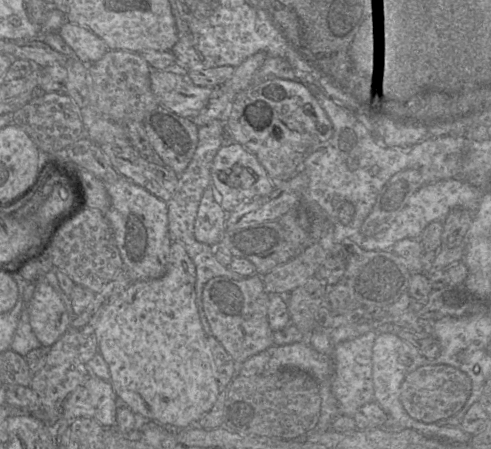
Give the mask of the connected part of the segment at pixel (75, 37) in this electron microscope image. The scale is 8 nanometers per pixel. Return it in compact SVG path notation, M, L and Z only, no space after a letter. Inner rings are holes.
M66 20L59 34L86 65L99 61L108 51L107 44L91 30Z

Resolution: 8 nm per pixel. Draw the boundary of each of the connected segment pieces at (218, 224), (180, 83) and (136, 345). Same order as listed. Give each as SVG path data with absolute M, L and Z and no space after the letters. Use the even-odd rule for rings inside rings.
M211 185L204 191L194 227L196 240L209 246L217 246L226 231L226 212L221 207L216 193Z
M152 69L151 90L159 102L179 116L193 119L207 105L216 88L194 85L187 74Z
M173 242L166 273L157 279L138 280L132 282L116 300L103 311L93 336L96 339L98 351L102 354L110 371L110 383L118 399L134 414L140 415L150 421L157 422L165 427L186 429L196 425L198 420L208 413L215 404L221 391L215 377L212 355L207 344L207 335L204 332L197 304L196 304L196 268L183 245Z

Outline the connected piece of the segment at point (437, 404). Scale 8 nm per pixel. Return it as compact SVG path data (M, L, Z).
M425 365L409 373L402 382L400 400L407 413L423 423L437 423L459 412L471 394L470 377L449 365Z

